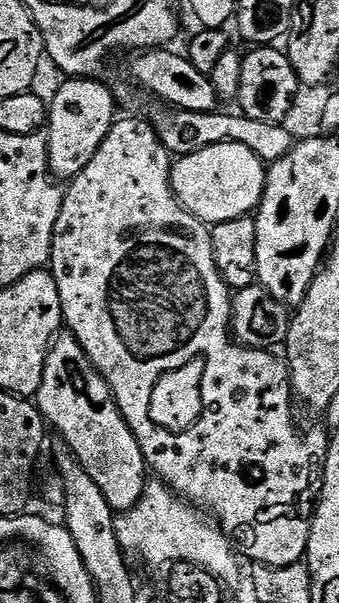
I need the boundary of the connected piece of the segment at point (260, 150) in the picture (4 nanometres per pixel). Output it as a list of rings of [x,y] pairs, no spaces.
[[[178,110],[173,115],[174,117],[166,125],[161,125],[160,135],[162,137],[162,145],[175,157],[187,156],[196,150],[204,150],[208,146],[216,146],[217,144],[243,144],[248,146],[248,150],[252,150],[252,154],[259,156],[267,165],[272,165],[280,158],[287,156],[296,143],[296,139],[285,129],[283,123],[256,122],[256,118],[248,118],[241,114],[225,116],[221,110],[212,112],[183,112]]]

